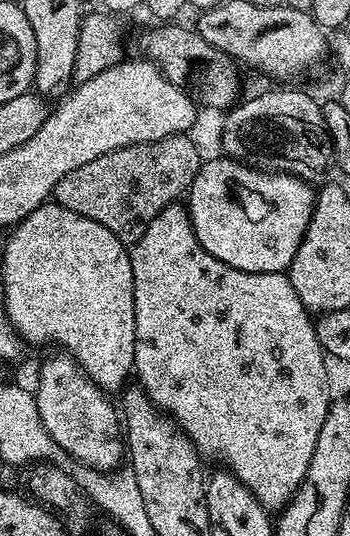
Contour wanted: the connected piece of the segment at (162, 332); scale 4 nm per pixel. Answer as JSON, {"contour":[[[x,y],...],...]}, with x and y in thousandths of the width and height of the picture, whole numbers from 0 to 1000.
{"contour":[[[494,381],[463,388],[463,396],[451,396],[451,403],[429,410],[417,433],[406,433],[406,440],[374,461],[371,472],[383,515],[383,590],[389,591],[383,705],[391,709],[386,711],[457,769],[520,797],[526,810],[546,821],[571,851],[586,856],[609,854],[611,860],[629,862],[617,866],[649,871],[671,892],[751,940],[757,951],[769,955],[809,951],[846,922],[849,910],[863,903],[886,873],[886,851],[897,851],[897,828],[909,828],[909,806],[920,806],[931,769],[954,748],[949,720],[937,715],[943,675],[903,625],[894,588],[863,567],[851,545],[840,545],[840,530],[829,530],[820,509],[691,507],[600,478],[600,470],[589,470],[589,463],[566,455],[566,440],[537,407],[537,394],[523,382]]]}

